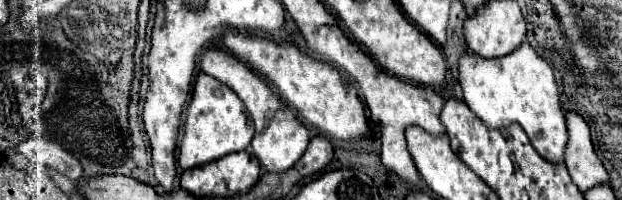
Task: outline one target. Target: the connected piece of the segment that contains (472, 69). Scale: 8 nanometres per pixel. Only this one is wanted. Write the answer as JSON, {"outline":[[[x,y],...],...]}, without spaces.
{"outline":[[[523,41],[519,49],[511,51],[507,57],[497,59],[463,53],[459,57],[459,85],[463,89],[465,103],[487,127],[493,129],[519,123],[541,157],[555,163],[563,161],[567,127],[553,69],[535,53],[527,41]]]}

